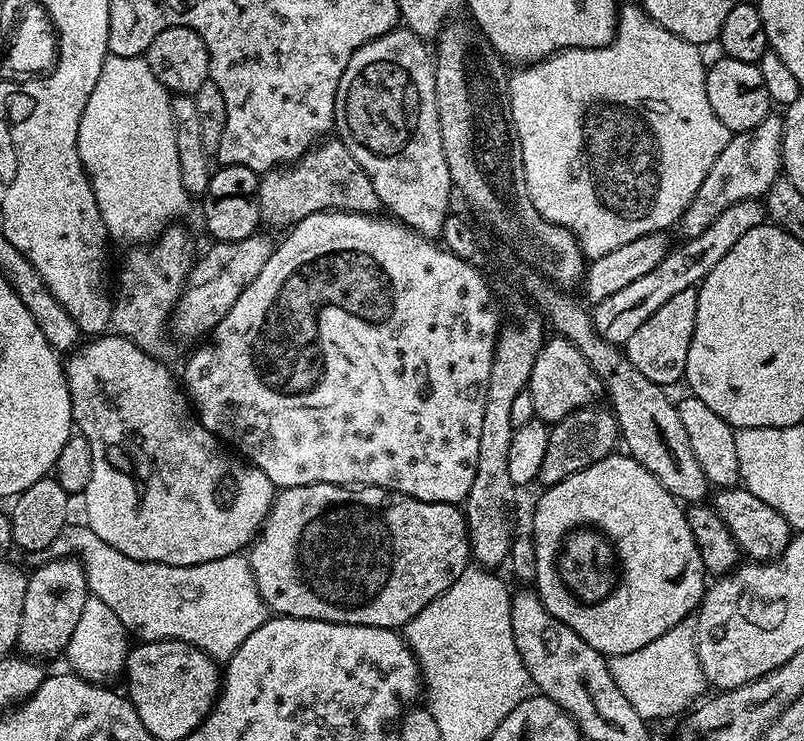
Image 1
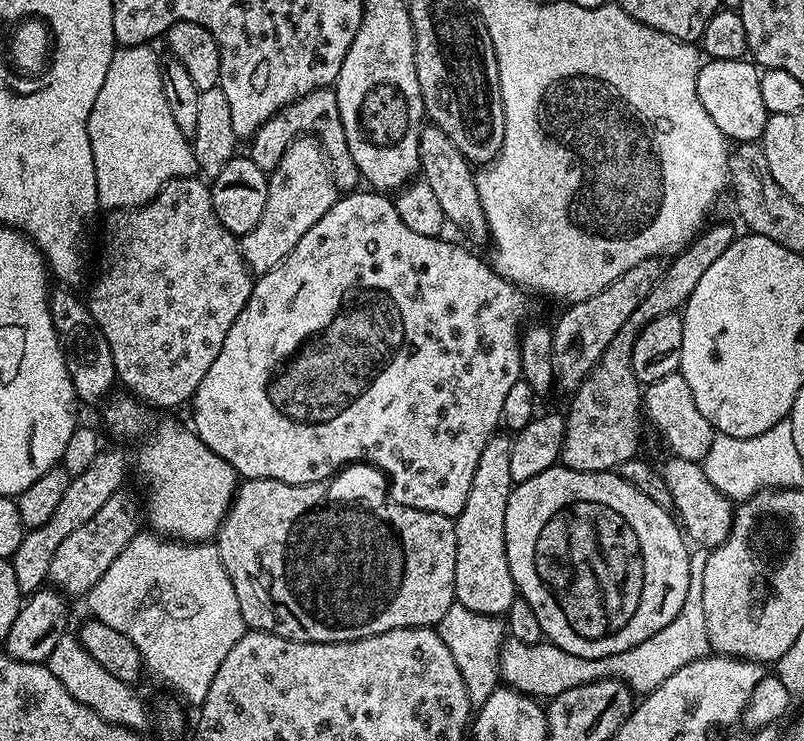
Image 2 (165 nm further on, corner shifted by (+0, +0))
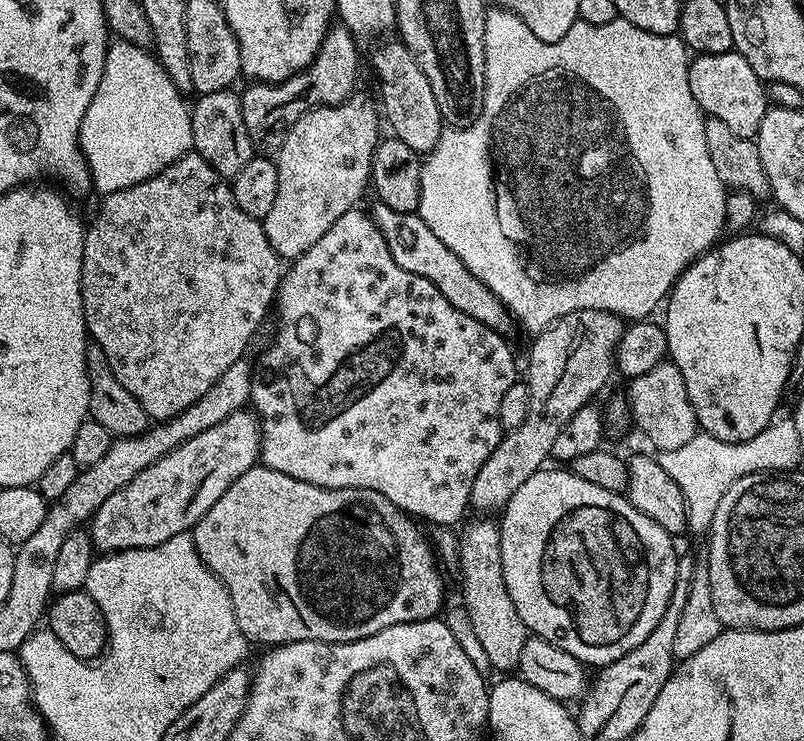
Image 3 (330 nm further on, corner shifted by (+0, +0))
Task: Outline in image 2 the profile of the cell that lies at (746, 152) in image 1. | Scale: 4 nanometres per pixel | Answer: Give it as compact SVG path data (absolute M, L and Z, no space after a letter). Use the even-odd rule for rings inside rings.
M659 259L643 260L626 274L622 274L610 286L606 286L598 294L586 298L582 302L565 307L560 321L552 328L552 367L554 380L565 394L571 394L588 377L590 370L602 358L602 350L610 346L614 334L626 323L626 318L634 314L634 309L650 294L650 286L658 282L665 265Z

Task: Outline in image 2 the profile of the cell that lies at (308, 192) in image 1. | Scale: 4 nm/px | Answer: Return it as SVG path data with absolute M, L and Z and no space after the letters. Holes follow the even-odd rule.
M335 87L316 88L310 94L290 102L282 110L275 112L258 131L250 138L250 155L254 166L263 172L272 173L278 162L287 154L292 141L301 134L314 134L332 172L332 181L340 190L352 190L361 183L362 177L354 158L350 154L350 146L346 146L346 130L342 130L342 114L338 112L338 98Z

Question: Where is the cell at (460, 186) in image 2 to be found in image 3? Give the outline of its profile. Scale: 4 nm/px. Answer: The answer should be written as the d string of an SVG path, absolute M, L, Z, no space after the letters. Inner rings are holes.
M393 38L373 50L372 68L380 83L378 104L382 109L383 119L392 123L391 135L406 142L406 146L410 146L410 150L417 154L427 153L440 137L442 121L438 102L434 102L434 90L430 90L430 82L426 79L426 74L422 74L422 66L418 66L416 56L410 54L403 40Z

